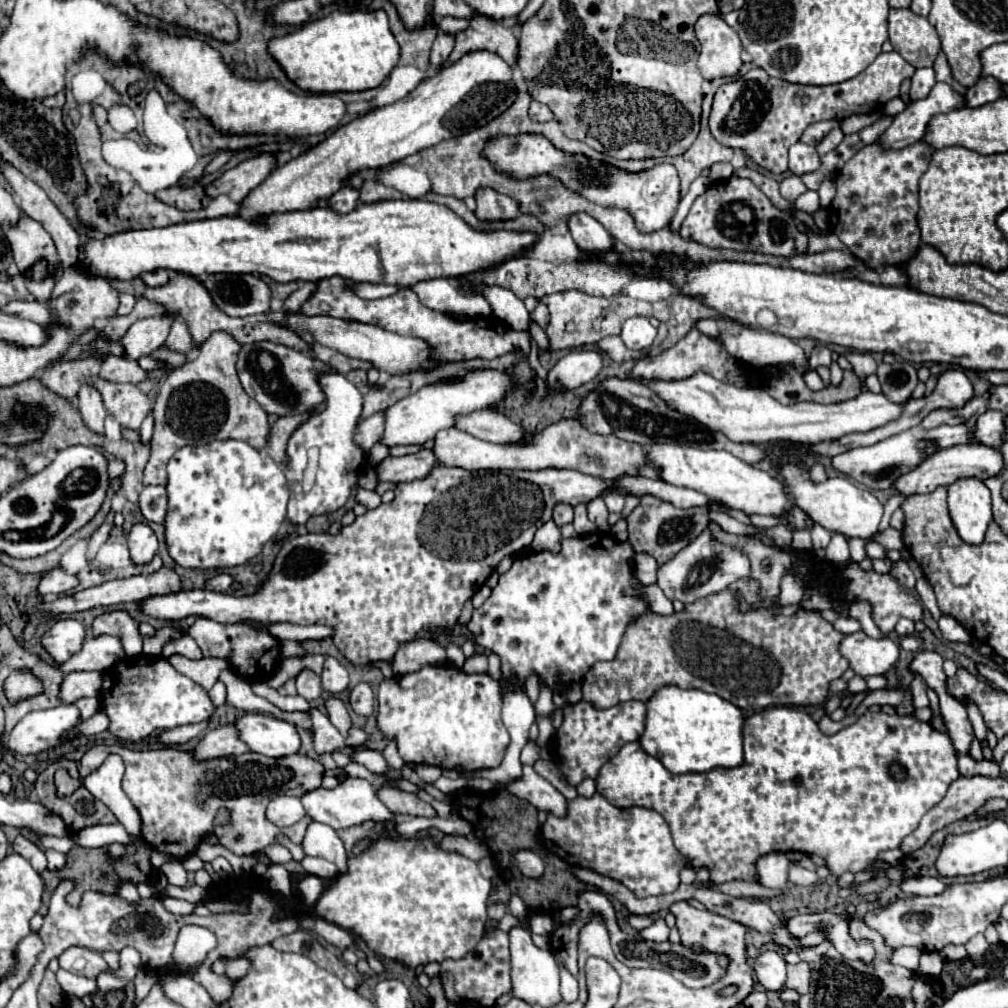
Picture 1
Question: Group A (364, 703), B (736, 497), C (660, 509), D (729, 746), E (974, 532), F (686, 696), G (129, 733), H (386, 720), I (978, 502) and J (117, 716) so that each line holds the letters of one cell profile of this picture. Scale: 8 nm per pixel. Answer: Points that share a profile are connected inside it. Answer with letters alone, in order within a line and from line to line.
A
B
C
D F
E I
G J
H

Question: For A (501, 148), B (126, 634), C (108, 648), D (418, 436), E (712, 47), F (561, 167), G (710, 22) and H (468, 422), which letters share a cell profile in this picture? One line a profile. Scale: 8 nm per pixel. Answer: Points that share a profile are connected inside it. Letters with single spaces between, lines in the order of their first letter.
A F
B
C
D
E G
H

